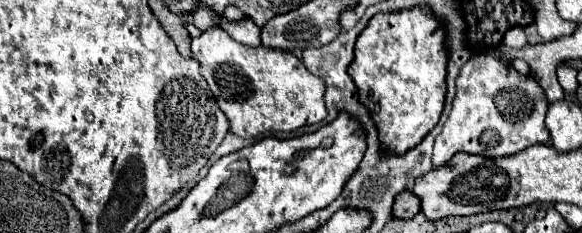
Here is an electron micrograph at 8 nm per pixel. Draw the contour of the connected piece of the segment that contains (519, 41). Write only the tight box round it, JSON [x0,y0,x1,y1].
[505,29,527,47]

